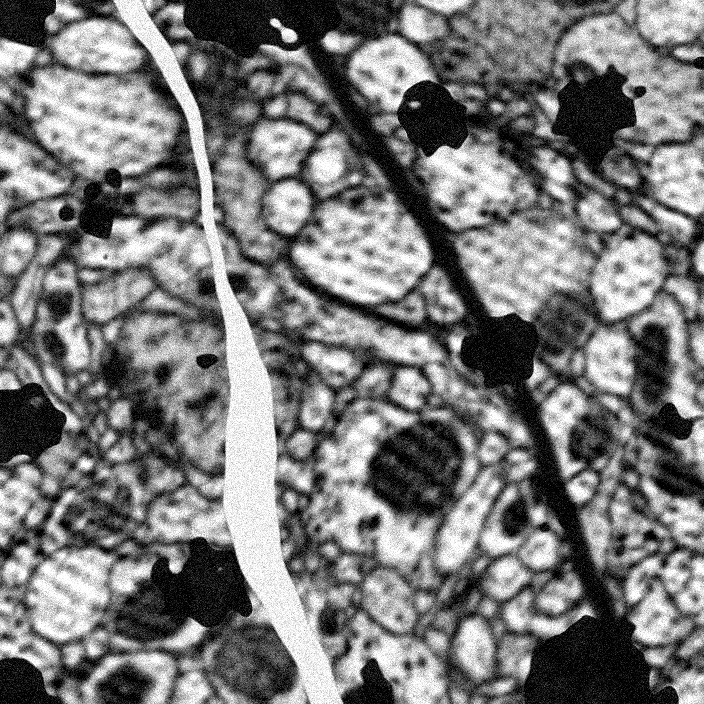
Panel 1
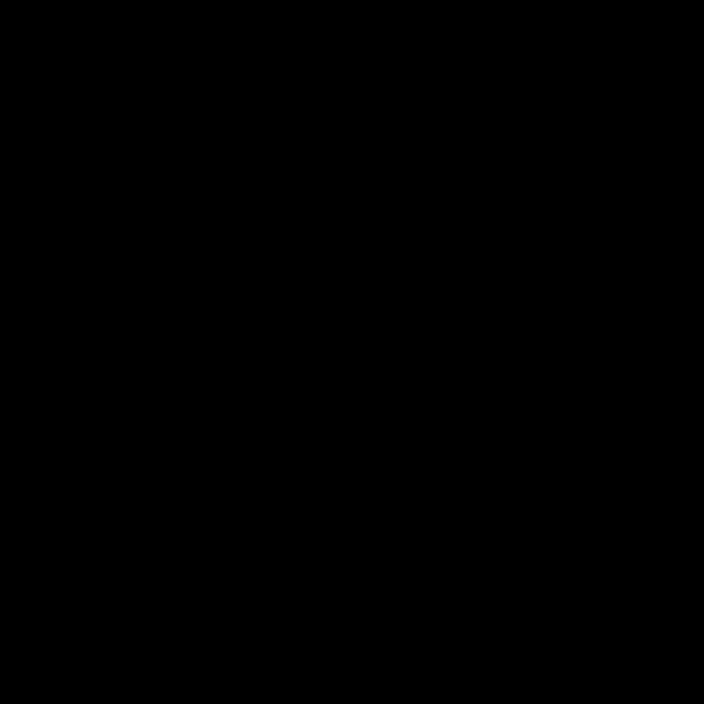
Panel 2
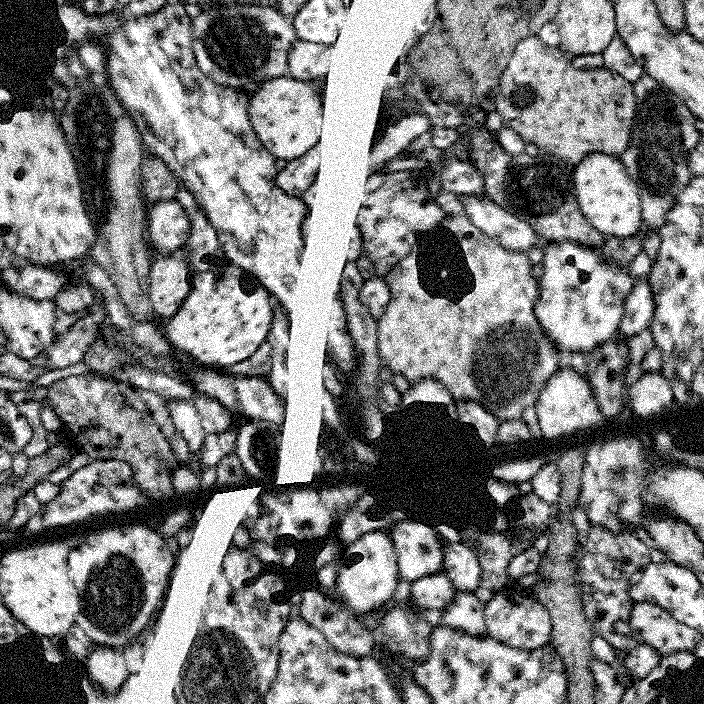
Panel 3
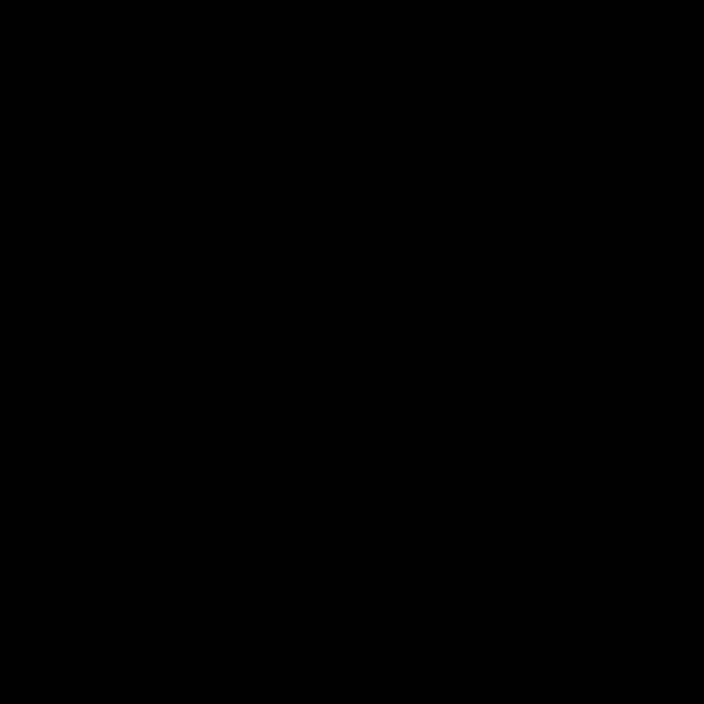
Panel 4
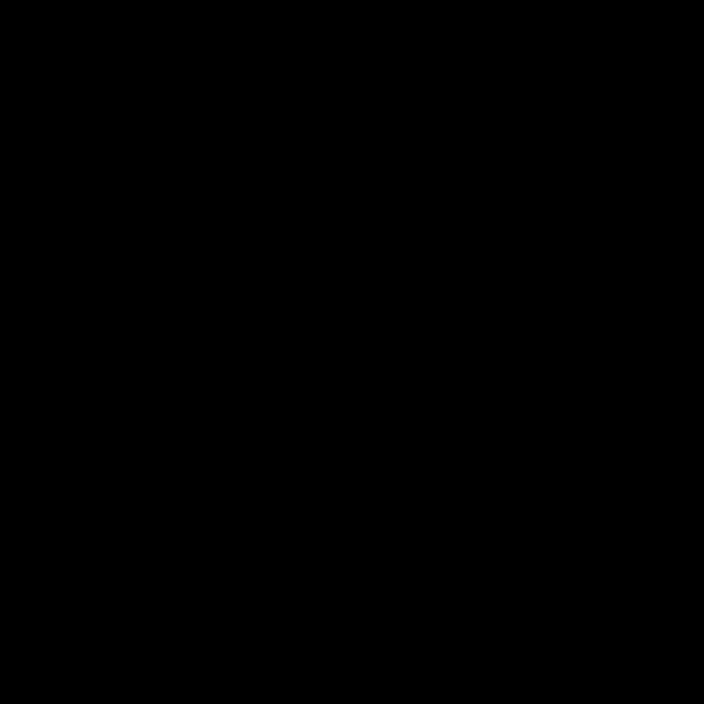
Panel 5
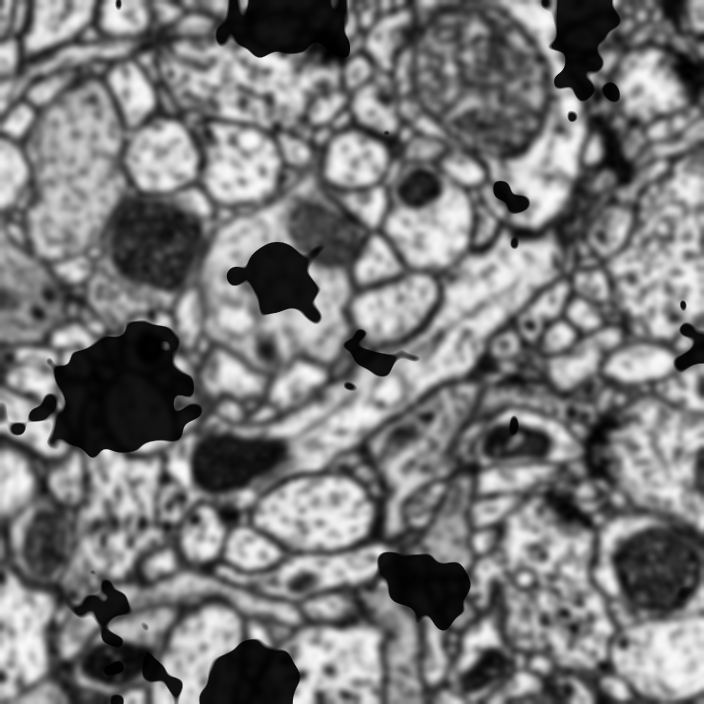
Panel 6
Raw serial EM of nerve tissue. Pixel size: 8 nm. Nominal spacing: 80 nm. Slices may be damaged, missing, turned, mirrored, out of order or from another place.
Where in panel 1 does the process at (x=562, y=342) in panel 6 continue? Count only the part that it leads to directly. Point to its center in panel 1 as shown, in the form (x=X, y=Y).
(x=518, y=511)

